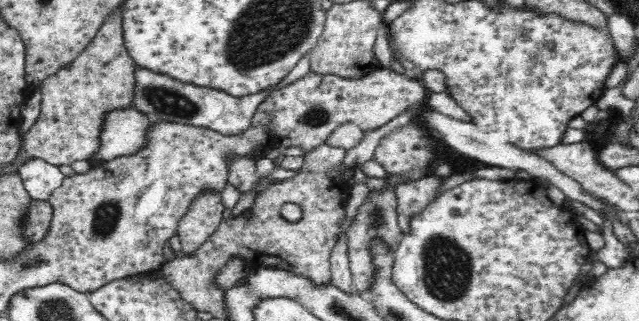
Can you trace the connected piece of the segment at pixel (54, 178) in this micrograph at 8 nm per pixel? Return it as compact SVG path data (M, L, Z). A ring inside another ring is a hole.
M37 159L21 167L19 178L31 199L48 201L53 191L61 188L66 176L57 166Z

